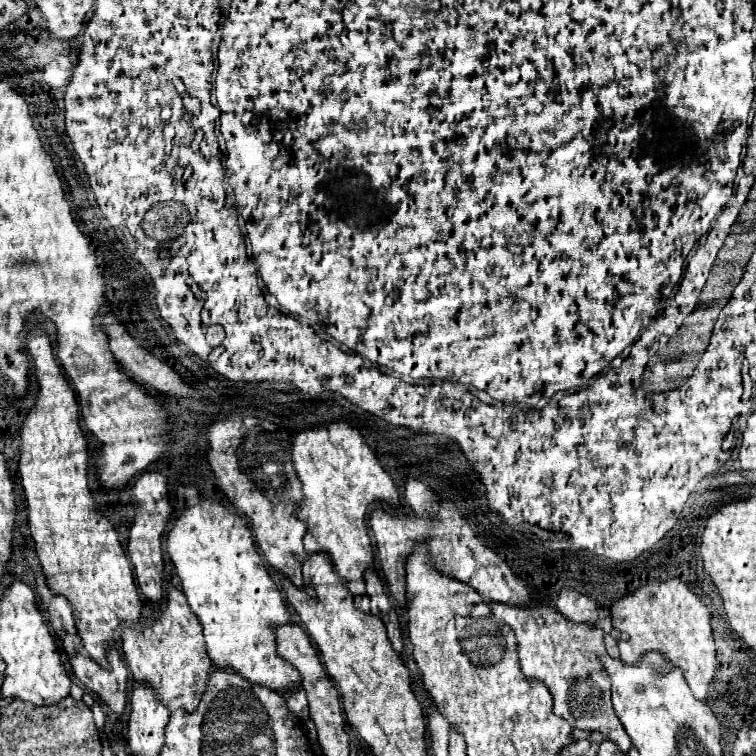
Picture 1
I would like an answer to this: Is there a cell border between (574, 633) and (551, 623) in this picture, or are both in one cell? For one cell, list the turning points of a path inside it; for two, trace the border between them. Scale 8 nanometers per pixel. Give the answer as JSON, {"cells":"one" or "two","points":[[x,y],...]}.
{"cells":"one","points":[[561,630]]}

